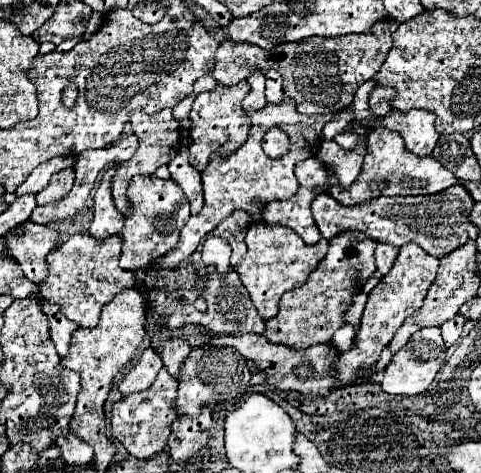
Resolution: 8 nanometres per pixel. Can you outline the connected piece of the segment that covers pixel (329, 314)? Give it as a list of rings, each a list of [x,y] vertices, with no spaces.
[[[341,233],[329,241],[329,251],[317,269],[309,275],[301,289],[287,291],[279,303],[279,315],[267,321],[263,337],[271,343],[305,351],[317,343],[329,343],[337,327],[341,327],[347,307],[363,289],[365,281],[375,273],[375,241],[363,233]]]

